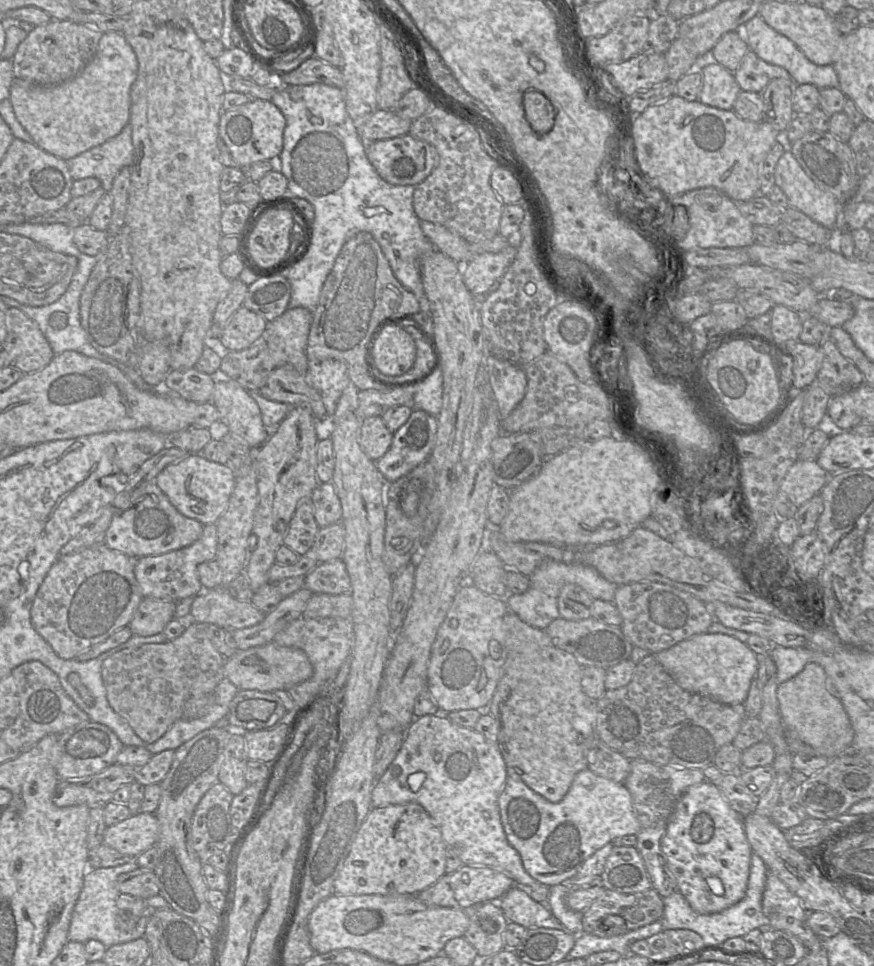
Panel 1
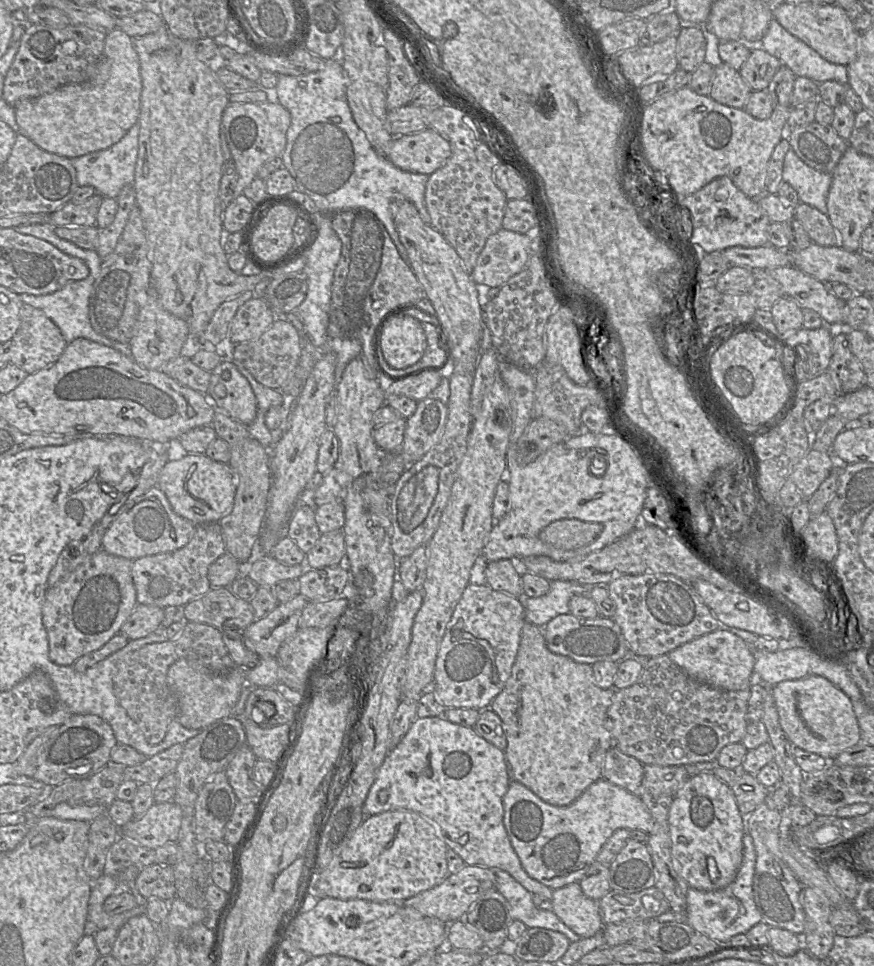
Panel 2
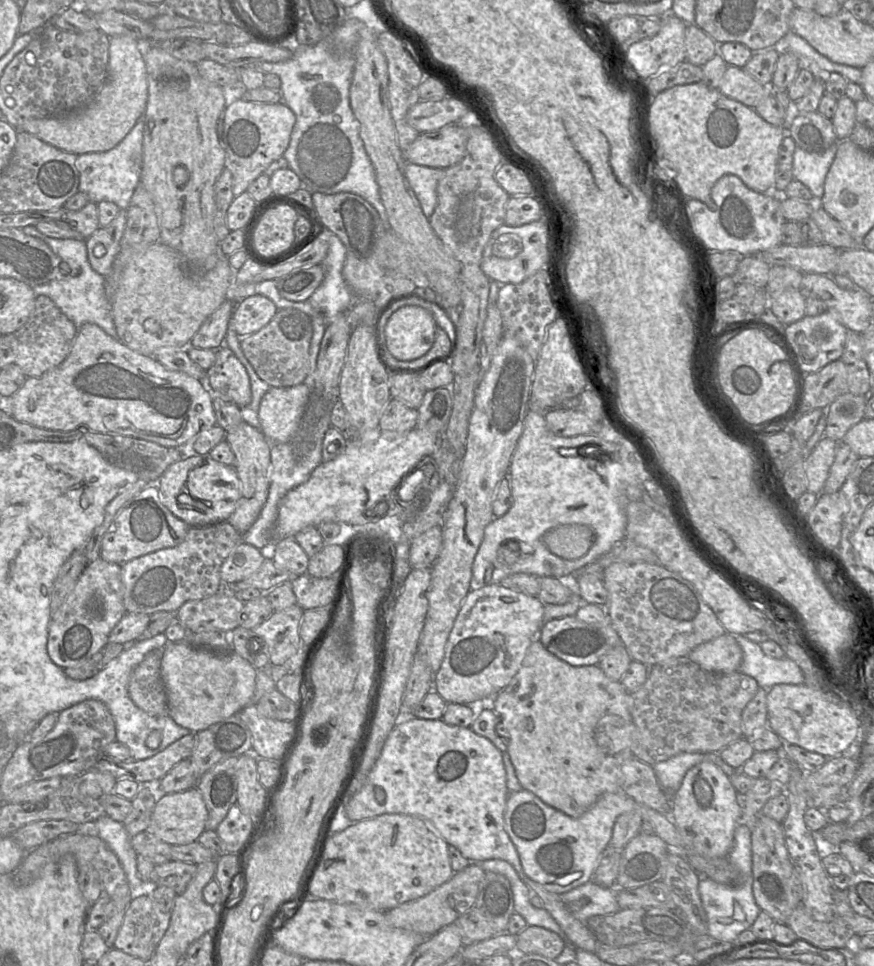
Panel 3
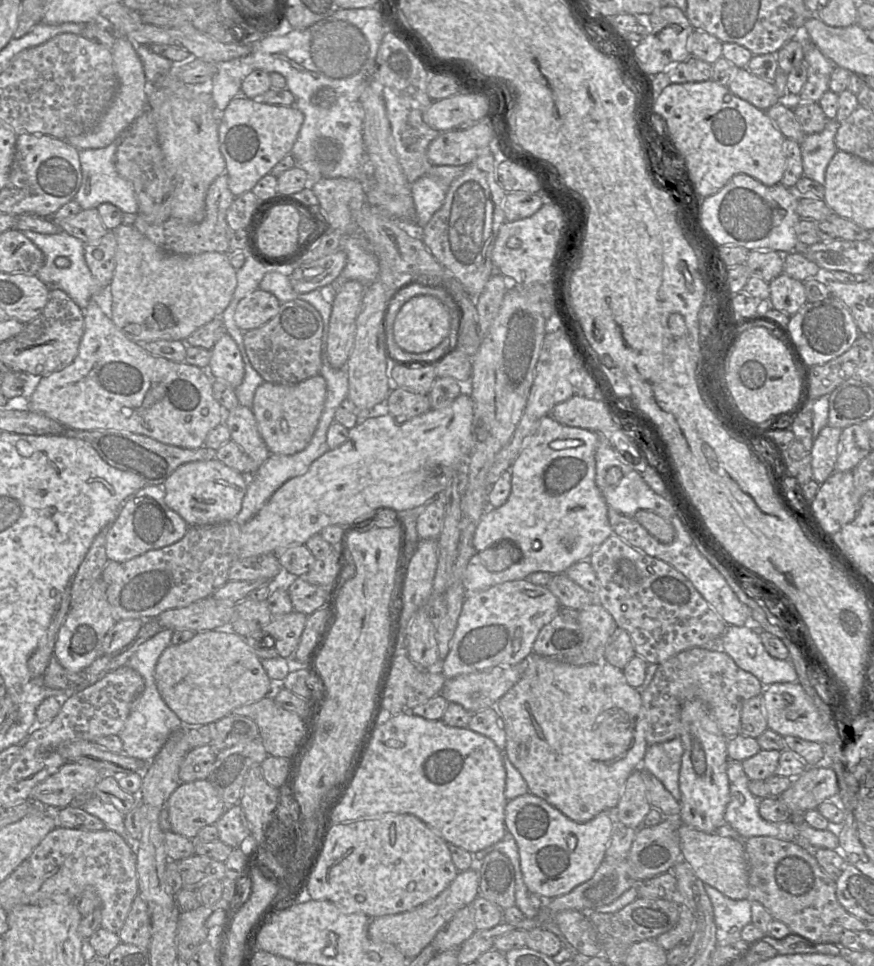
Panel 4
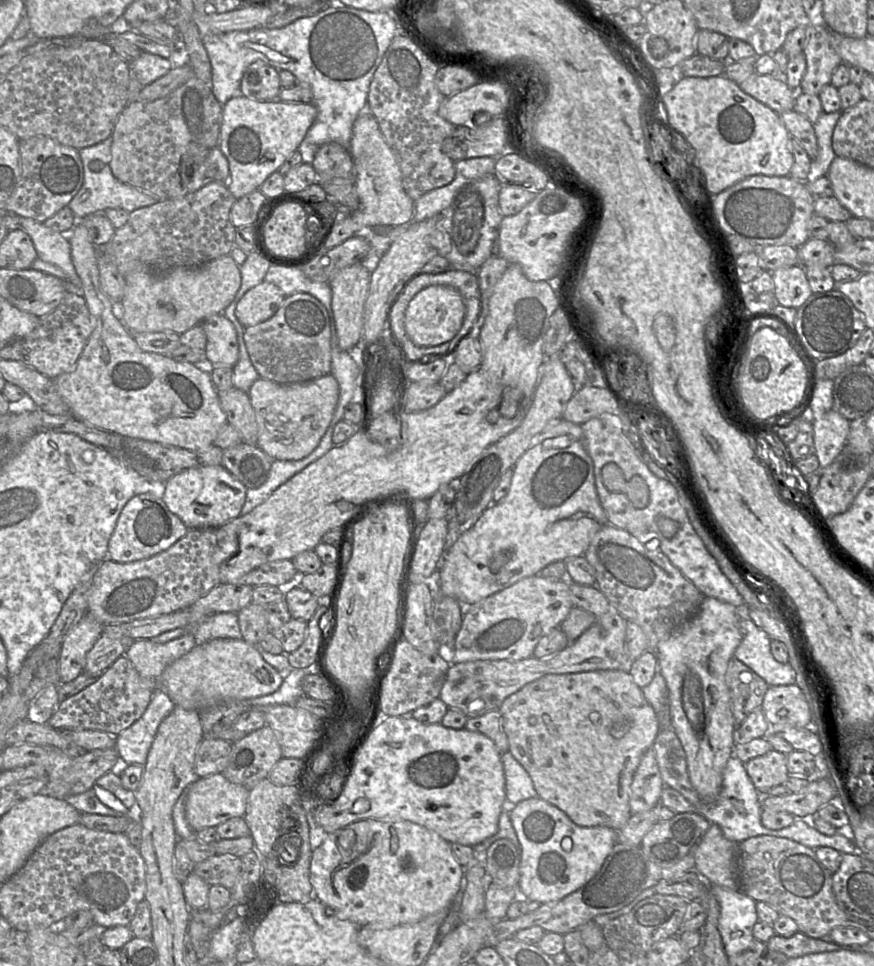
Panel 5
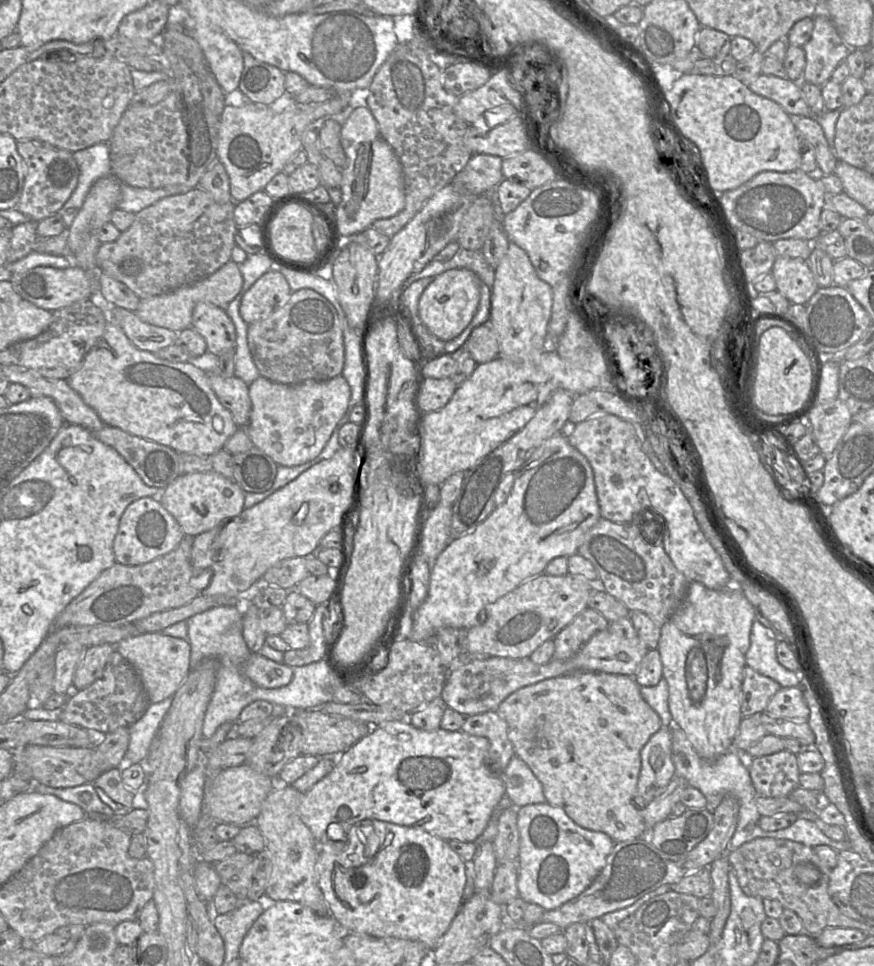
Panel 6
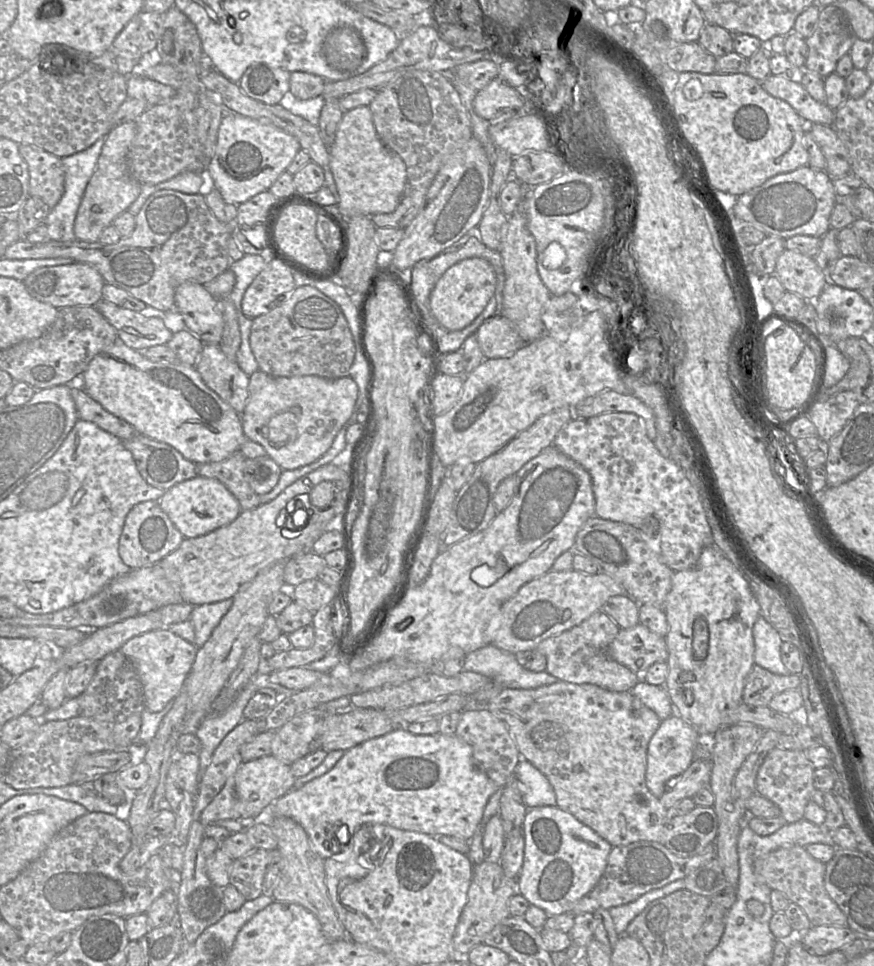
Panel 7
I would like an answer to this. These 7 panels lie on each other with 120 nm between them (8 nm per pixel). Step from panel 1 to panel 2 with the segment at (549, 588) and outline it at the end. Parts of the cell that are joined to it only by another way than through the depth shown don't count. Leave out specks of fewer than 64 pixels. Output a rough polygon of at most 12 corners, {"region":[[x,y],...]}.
{"region":[[550,581],[540,597],[520,598],[526,622],[543,628],[568,614],[574,595],[593,586]]}

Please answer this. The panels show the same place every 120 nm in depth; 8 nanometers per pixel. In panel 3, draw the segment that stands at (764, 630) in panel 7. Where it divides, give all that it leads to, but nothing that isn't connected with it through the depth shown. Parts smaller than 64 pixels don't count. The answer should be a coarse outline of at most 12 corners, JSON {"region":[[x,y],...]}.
{"region":[[763,632],[734,636],[742,650],[738,671],[767,693],[779,684],[805,683],[788,657],[764,654]]}

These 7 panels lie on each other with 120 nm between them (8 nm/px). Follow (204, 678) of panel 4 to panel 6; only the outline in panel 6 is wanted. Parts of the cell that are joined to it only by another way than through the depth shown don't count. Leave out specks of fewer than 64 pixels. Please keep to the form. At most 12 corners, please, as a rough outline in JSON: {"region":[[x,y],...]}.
{"region":[[251,654],[243,674],[262,688],[280,688],[293,669]]}

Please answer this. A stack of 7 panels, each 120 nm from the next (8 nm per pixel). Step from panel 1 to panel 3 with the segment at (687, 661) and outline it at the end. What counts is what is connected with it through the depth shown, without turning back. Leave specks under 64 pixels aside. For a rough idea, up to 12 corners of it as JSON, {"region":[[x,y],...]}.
{"region":[[730,633],[695,647],[688,658],[717,673],[738,671],[742,650]]}

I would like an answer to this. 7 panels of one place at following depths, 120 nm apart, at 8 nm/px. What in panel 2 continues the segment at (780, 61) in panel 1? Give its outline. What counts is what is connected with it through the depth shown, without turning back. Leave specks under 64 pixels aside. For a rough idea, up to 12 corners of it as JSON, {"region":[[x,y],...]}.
{"region":[[775,19],[759,46],[796,77],[848,85],[827,61]]}

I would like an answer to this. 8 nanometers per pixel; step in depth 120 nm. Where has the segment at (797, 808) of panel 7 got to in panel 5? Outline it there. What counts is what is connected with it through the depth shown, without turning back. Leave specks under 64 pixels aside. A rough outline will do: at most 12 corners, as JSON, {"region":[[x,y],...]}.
{"region":[[776,750],[745,768],[761,795],[789,777],[787,755]]}

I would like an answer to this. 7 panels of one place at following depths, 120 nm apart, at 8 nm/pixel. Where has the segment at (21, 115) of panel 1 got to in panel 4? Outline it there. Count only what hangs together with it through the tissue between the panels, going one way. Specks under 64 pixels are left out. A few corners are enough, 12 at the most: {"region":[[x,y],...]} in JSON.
{"region":[[116,35],[117,92],[78,150],[108,146],[147,107],[149,84],[135,44]]}

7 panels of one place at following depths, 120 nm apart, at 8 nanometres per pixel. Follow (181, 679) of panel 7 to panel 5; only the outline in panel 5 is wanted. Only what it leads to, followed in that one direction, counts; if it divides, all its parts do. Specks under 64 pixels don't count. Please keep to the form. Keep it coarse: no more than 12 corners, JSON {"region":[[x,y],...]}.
{"region":[[188,631],[163,644],[135,640],[125,656],[159,682],[166,667],[195,646]]}

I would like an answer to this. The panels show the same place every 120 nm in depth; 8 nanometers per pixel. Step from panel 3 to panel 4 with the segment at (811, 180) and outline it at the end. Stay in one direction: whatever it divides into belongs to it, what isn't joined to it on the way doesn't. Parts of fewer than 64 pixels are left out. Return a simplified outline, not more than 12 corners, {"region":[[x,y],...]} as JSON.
{"region":[[839,123],[800,143],[803,176],[825,184]]}

